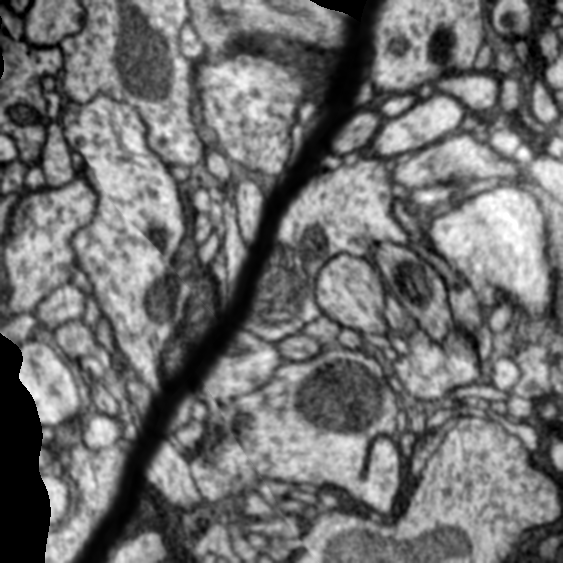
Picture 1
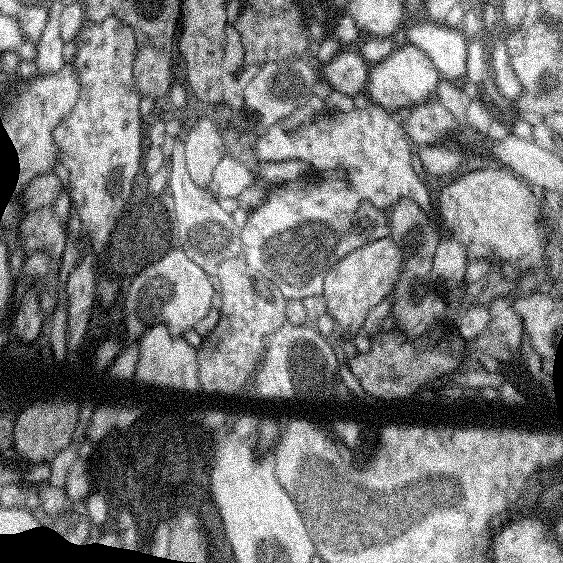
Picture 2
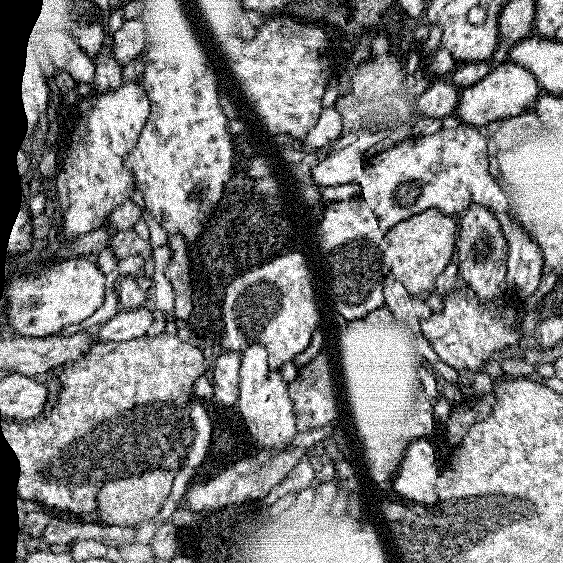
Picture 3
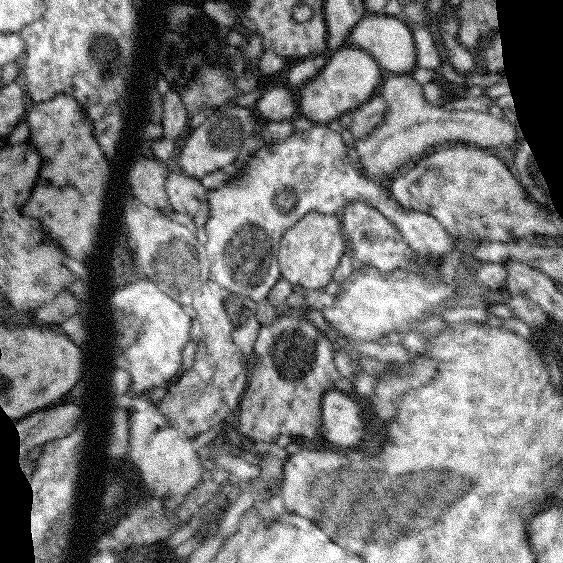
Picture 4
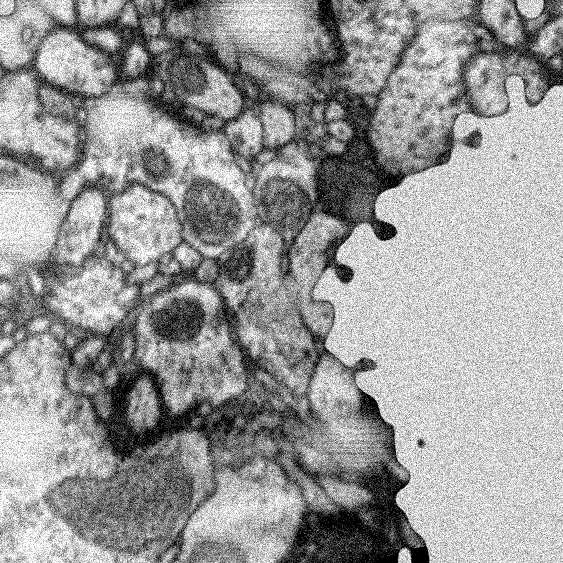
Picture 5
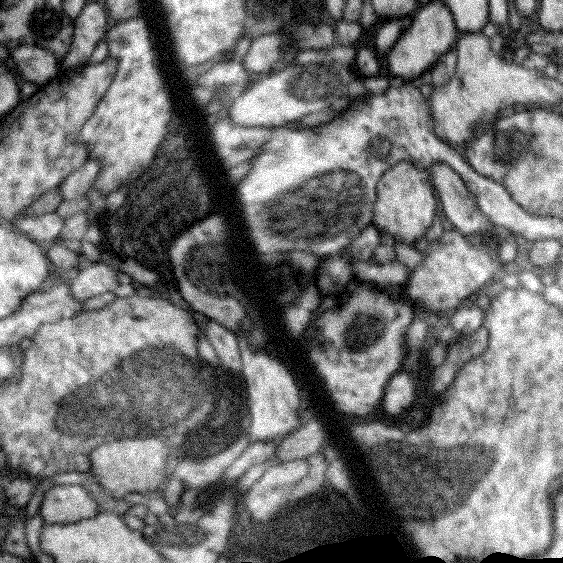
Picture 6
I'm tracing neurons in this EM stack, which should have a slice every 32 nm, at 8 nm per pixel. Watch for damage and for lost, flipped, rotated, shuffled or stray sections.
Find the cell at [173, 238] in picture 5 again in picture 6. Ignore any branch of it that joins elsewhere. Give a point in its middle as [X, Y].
[406, 204]

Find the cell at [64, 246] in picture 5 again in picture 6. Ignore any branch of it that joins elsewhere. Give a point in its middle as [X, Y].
[461, 207]

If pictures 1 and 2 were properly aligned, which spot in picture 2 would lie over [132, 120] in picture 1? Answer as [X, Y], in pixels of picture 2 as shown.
[130, 43]

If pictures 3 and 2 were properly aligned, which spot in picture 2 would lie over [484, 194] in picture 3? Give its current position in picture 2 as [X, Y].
[411, 189]

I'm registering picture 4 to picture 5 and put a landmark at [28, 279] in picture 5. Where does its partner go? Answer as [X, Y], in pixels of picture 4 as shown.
[454, 269]

